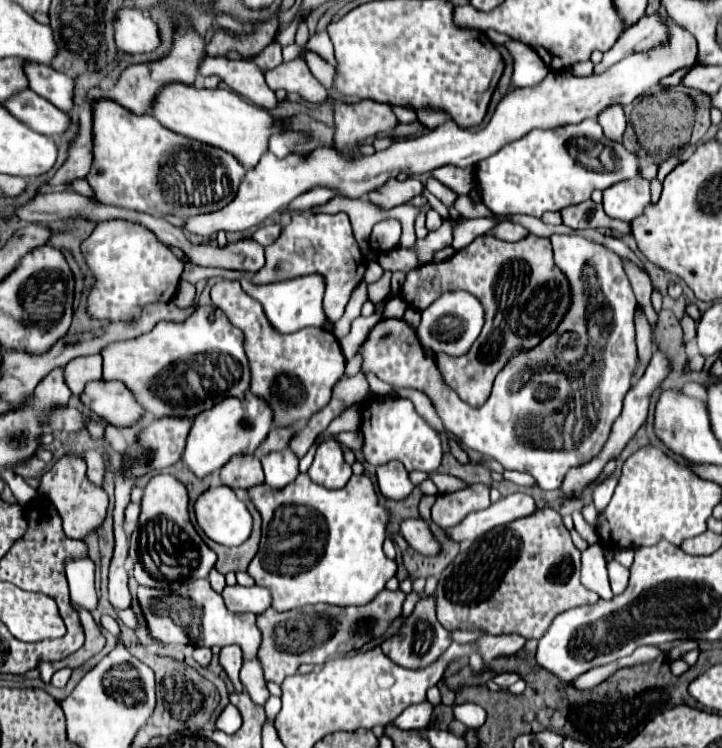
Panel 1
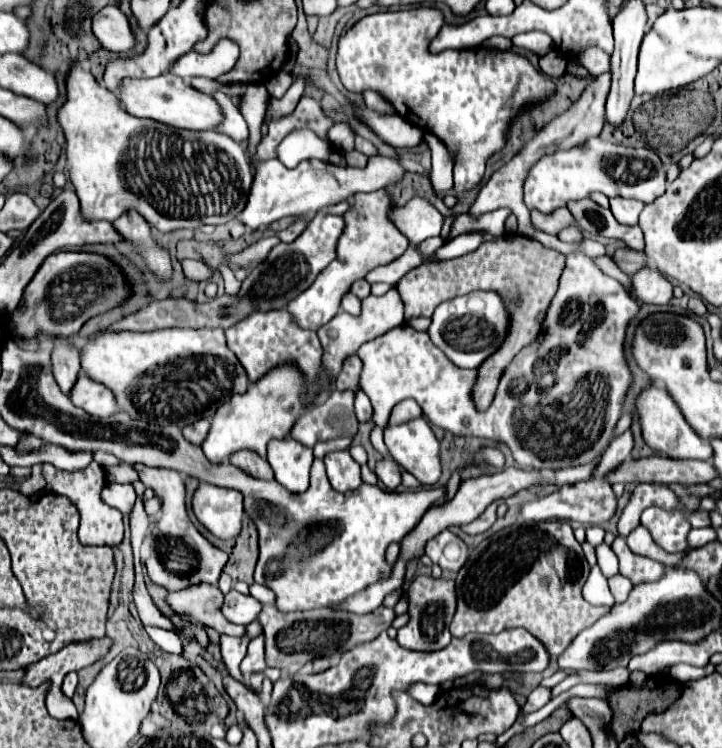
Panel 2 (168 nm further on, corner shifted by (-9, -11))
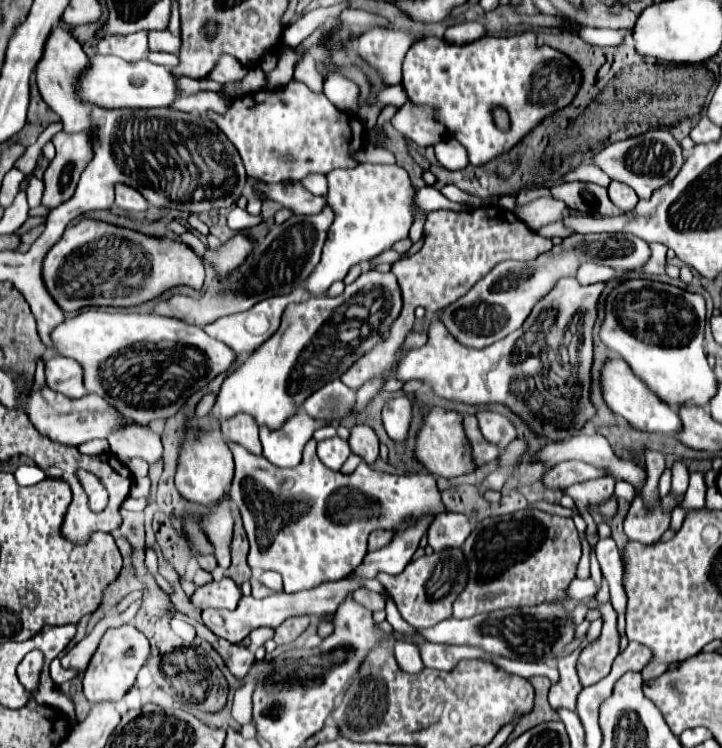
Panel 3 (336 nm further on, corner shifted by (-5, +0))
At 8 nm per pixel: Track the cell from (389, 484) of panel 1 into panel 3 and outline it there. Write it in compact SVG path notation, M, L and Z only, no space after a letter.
M355 424L349 430L349 448L353 454L361 456L367 464L373 464L375 458L379 456L379 440L377 434L373 432L373 428L365 426L365 424Z

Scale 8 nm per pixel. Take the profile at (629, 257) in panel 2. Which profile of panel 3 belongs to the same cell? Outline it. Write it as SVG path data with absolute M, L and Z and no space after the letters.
M571 234L563 238L561 244L555 244L551 252L543 252L543 256L537 256L535 260L507 260L497 264L465 296L443 308L441 320L461 344L471 348L485 348L517 330L525 322L533 306L547 292L551 292L551 286L555 286L561 278L575 276L577 268L583 262L595 262L625 272L643 268L649 258L649 244L631 234Z

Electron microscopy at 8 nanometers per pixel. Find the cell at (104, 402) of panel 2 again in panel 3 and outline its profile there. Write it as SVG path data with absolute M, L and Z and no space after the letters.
M57 354L45 358L45 380L51 390L67 398L81 398L87 394L83 386L83 370L71 358Z

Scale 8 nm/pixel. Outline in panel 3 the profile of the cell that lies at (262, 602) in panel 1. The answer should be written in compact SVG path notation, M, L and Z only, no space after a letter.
M221 578L219 582L211 580L199 586L193 596L189 598L199 610L205 608L227 608L233 610L241 598L241 590L231 578Z

